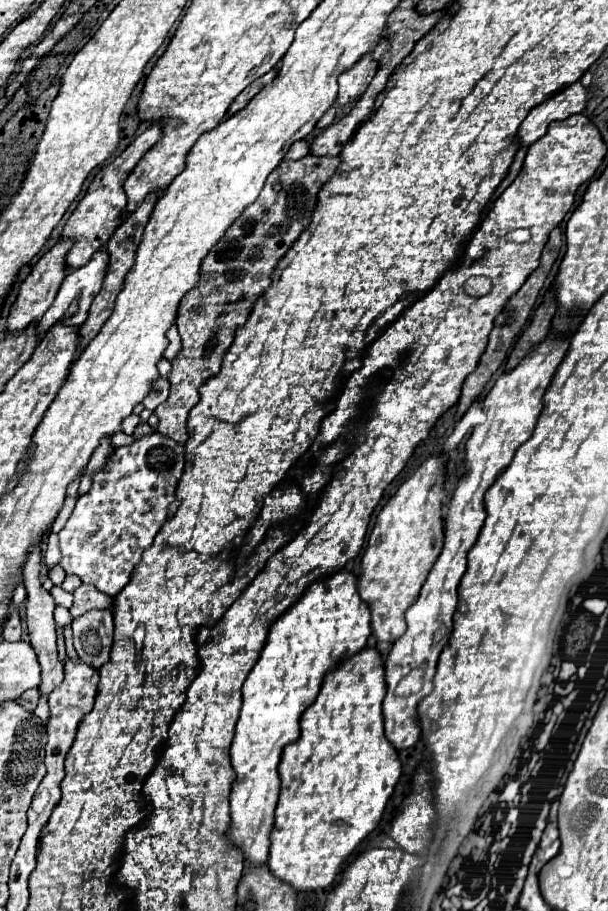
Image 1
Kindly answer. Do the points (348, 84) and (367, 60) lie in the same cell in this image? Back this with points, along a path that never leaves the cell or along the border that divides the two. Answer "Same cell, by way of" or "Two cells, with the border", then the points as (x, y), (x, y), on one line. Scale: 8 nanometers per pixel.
Same cell, by way of (350, 77)

